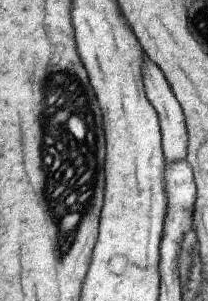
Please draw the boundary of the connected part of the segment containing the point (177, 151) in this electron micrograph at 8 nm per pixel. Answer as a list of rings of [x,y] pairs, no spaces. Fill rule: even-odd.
[[[145,57],[144,86],[148,100],[156,108],[163,129],[164,161],[171,165],[187,157],[187,124],[177,97],[163,71],[149,57]]]

